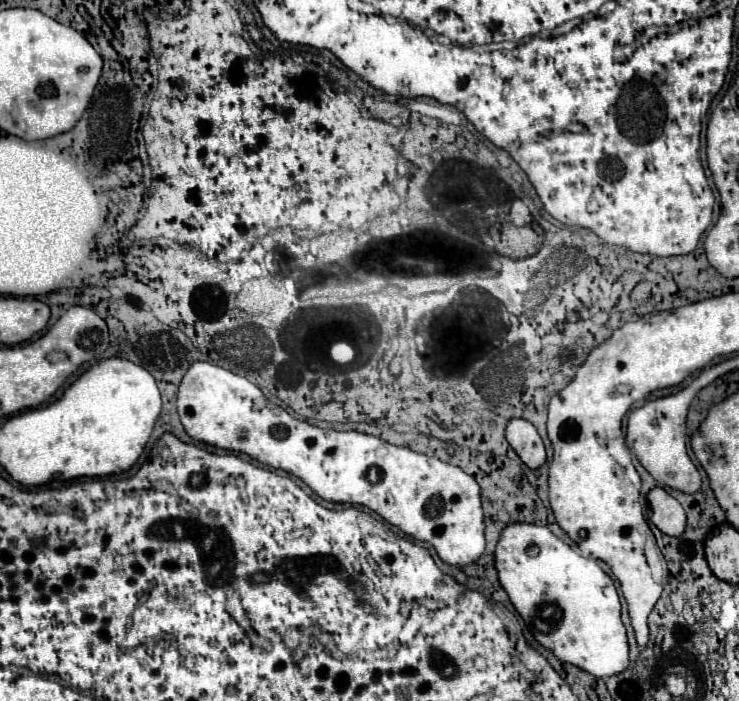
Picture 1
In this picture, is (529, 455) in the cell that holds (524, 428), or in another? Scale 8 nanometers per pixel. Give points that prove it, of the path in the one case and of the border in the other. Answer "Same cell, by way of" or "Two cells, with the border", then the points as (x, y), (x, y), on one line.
Same cell, by way of (528, 442)

